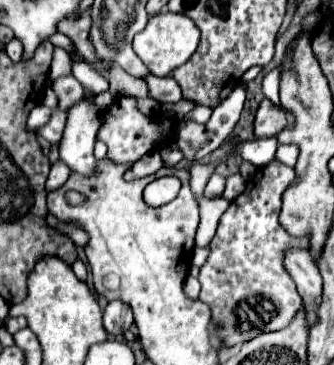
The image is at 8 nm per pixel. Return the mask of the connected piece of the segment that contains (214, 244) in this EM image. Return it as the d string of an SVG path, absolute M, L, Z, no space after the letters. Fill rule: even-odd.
M270 162L264 168L258 168L256 174L246 182L246 190L230 202L230 208L224 212L218 224L218 232L210 242L210 256L200 268L200 300L212 308L212 324L222 324L218 328L218 338L222 346L244 344L258 334L274 332L286 328L298 308L302 308L302 298L286 274L282 254L290 246L310 250L310 236L292 238L282 228L278 216L282 206L282 194L294 182L294 168L288 168L280 162ZM250 298L268 298L276 306L276 314L270 314L268 320L254 320L248 314L254 314Z

